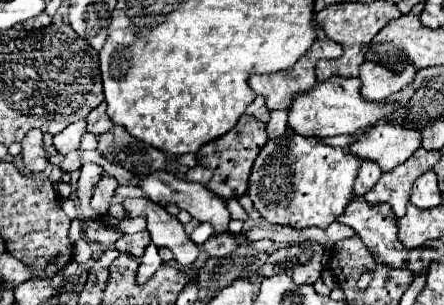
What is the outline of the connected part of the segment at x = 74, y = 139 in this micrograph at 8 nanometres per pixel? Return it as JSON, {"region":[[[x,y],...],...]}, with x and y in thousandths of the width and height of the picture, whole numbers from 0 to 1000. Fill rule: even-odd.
{"region":[[[171,393],[153,420],[144,420],[135,439],[122,446],[122,479],[135,505],[153,505],[180,485],[180,452],[194,433],[194,393]]]}

